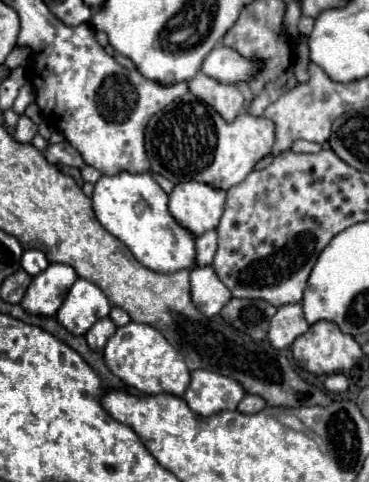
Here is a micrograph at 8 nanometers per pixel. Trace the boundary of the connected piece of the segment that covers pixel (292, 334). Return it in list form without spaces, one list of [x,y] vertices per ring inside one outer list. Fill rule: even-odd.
[[[284,304],[278,308],[276,316],[272,318],[270,330],[268,330],[268,340],[274,348],[282,350],[288,348],[296,336],[304,334],[310,328],[310,324],[304,318],[302,306],[300,304]]]

